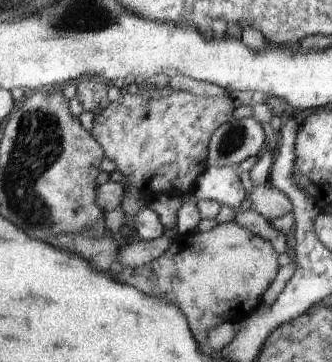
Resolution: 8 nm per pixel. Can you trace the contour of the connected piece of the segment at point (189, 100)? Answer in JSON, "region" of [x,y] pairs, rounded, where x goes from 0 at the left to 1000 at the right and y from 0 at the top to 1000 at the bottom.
{"region":[[[515,249],[470,262],[458,276],[370,251],[367,262],[307,312],[286,320],[286,351],[271,370],[298,392],[313,425],[340,439],[352,470],[380,489],[377,511],[419,522],[434,550],[485,533],[554,539],[575,533],[590,494],[627,464],[623,414],[642,365],[675,340],[705,331],[705,293],[693,265],[599,268],[557,249]]]}

